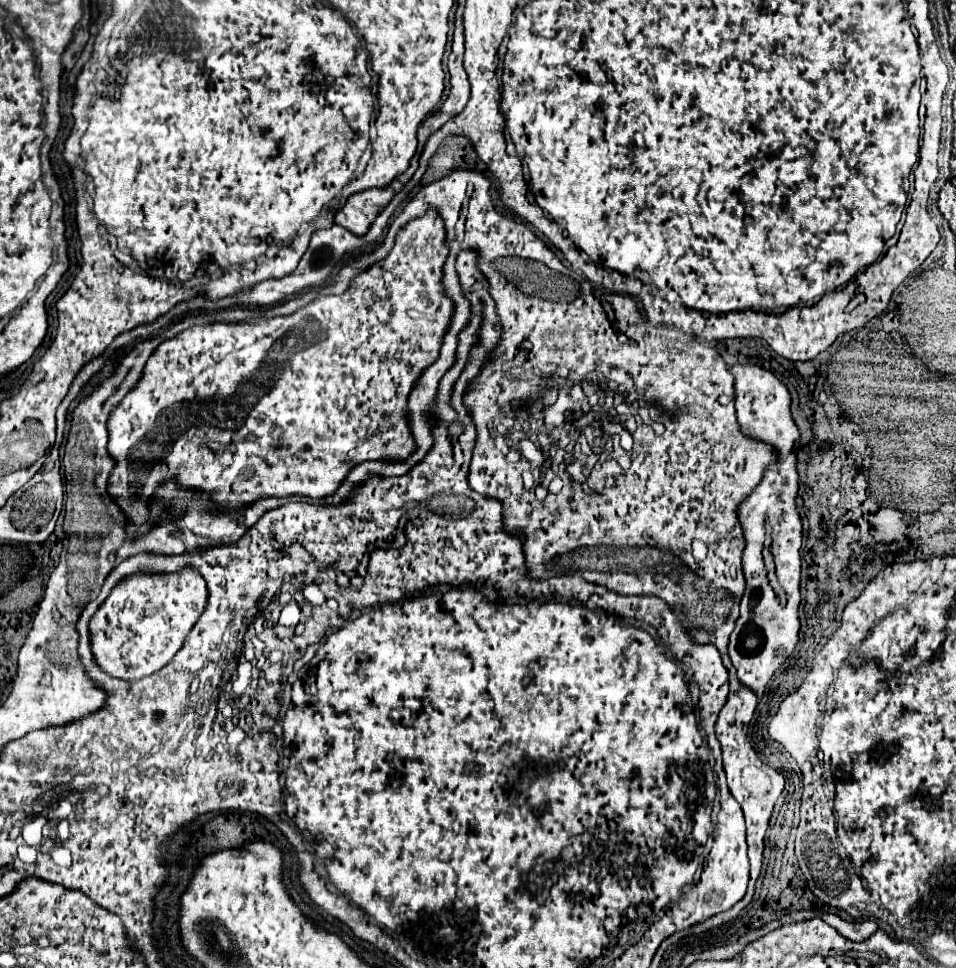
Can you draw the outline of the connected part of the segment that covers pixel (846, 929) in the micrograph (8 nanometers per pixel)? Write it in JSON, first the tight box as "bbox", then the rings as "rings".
{"bbox":[827,913,877,943],"rings":[[[827,913],[827,923],[831,927],[835,927],[845,939],[857,941],[857,943],[865,941],[867,937],[871,937],[871,933],[877,931],[877,923],[875,921],[863,921],[863,923],[853,921],[853,923],[849,923],[849,921],[843,921],[841,917],[833,915],[833,913]]]}

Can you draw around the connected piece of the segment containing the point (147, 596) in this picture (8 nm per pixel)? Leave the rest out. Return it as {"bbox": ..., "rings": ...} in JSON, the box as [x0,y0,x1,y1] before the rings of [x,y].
{"bbox":[91,567,207,679],"rings":[[[185,567],[177,575],[133,575],[121,581],[91,619],[91,649],[101,669],[117,679],[139,679],[165,667],[207,605],[203,577]]]}

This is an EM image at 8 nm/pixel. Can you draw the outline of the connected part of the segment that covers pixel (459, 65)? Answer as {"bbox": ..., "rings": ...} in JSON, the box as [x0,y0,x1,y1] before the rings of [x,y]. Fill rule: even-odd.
{"bbox":[427,35,469,131],"rings":[[[453,35],[453,51],[449,55],[449,73],[451,73],[451,93],[447,101],[441,105],[437,113],[433,113],[427,121],[431,131],[437,131],[443,123],[463,111],[469,101],[469,81],[463,69],[463,35]]]}

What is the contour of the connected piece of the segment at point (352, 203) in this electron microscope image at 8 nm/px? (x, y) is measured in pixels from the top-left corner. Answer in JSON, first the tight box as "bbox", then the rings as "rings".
{"bbox":[333,191,373,235],"rings":[[[367,191],[351,195],[347,203],[335,213],[333,221],[355,235],[365,235],[373,223],[373,213],[367,213]]]}

